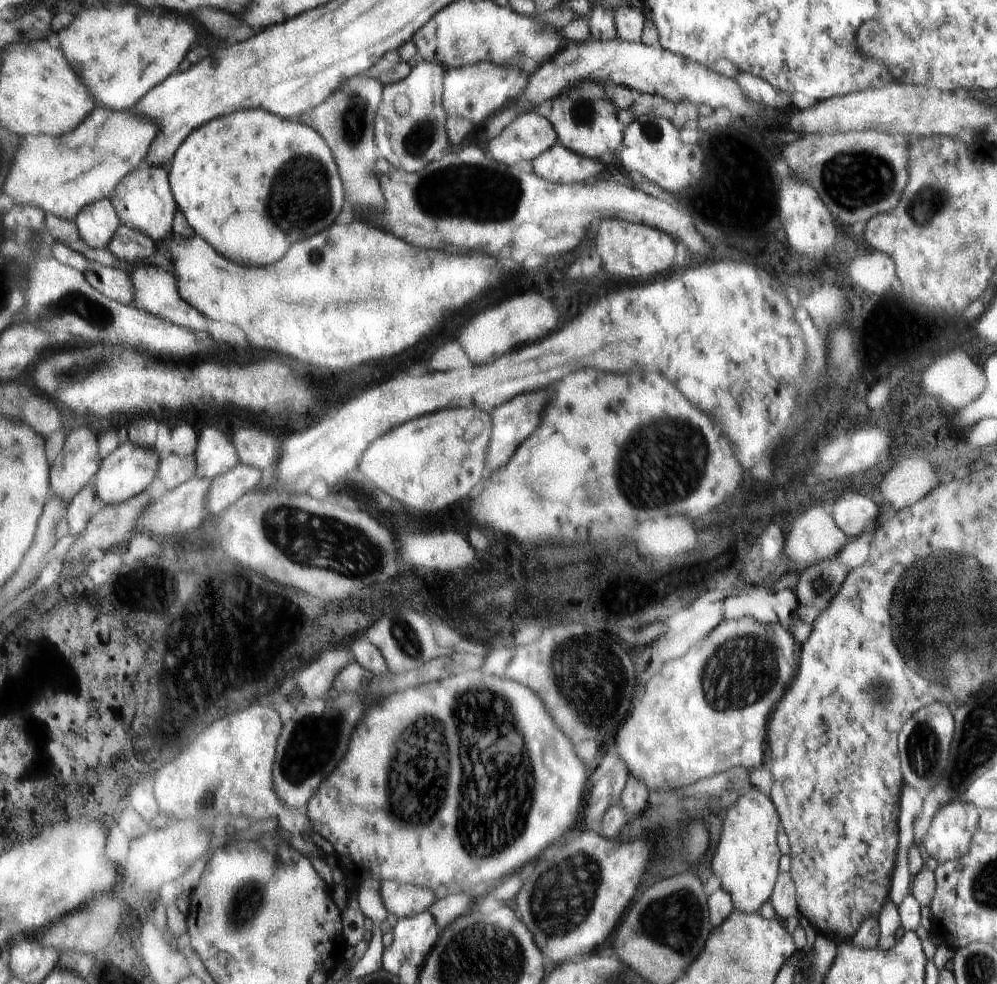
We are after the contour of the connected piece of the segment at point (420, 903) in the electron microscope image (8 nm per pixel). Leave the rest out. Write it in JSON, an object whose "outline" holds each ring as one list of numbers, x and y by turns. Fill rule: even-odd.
{"outline":[[396,881,380,882,381,897,387,911,393,912,400,919,428,911,436,900,436,894,431,888]]}

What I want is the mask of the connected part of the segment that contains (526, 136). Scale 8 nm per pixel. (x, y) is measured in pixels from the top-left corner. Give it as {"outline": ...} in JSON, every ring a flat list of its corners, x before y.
{"outline":[[537,112,520,113,506,125,490,144,490,157,502,164,518,164,520,160,532,162,550,146,556,145,556,130,547,118]]}

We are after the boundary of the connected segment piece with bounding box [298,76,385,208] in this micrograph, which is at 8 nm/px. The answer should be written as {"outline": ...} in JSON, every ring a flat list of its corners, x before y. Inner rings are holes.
{"outline":[[358,76,336,90,322,105,304,114,298,122,311,126,329,143,341,177,345,181,346,200,354,200,356,206,384,206,385,198,375,178,374,164,379,157,375,143,374,117,382,96,380,81]]}

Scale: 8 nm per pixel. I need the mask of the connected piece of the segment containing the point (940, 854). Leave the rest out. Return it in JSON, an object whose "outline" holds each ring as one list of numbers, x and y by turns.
{"outline":[[954,801,934,815,922,842,922,852,925,856,936,858,939,863,956,860,969,852,976,828,978,810,974,805]]}

